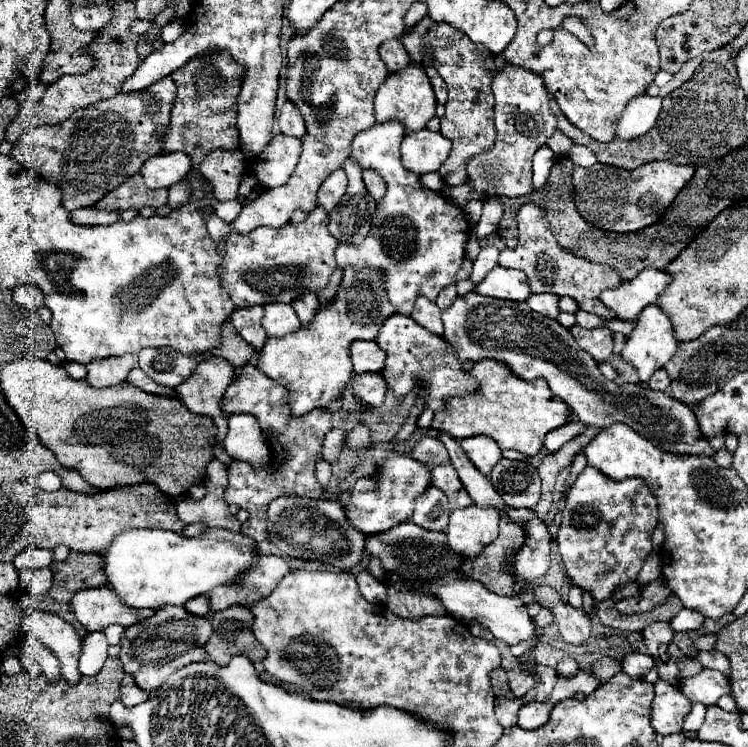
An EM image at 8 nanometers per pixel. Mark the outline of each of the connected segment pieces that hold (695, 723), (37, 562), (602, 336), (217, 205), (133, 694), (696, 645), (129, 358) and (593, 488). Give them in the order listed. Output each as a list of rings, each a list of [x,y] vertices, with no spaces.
[[[695,703],[691,713],[687,715],[687,721],[683,723],[683,731],[697,731],[703,723],[703,713],[705,713],[705,705],[703,703]]]
[[[29,547],[23,549],[15,559],[13,565],[16,569],[45,569],[53,561],[53,549],[41,549],[41,547]]]
[[[575,325],[573,337],[595,361],[605,361],[613,353],[613,331],[609,327],[595,327],[595,329],[583,329]]]
[[[212,199],[211,205],[215,214],[224,221],[235,220],[242,210],[242,205],[237,199],[227,202],[219,202]]]
[[[125,675],[123,681],[121,681],[121,701],[125,707],[135,707],[143,701],[149,699],[149,693],[139,689],[135,683],[133,683],[133,677],[131,675]]]
[[[703,635],[693,641],[693,649],[697,651],[711,651],[715,647],[715,635]]]
[[[123,355],[123,357],[107,357],[107,359],[97,359],[87,365],[87,381],[93,387],[111,387],[127,381],[127,375],[131,369],[135,369],[137,355]]]
[[[585,467],[585,471],[577,477],[573,487],[569,489],[563,509],[563,523],[557,535],[559,553],[573,585],[591,593],[595,601],[603,601],[611,597],[615,587],[635,581],[645,563],[645,557],[651,553],[651,533],[655,525],[657,525],[657,501],[643,479],[611,481],[603,477],[597,469]]]

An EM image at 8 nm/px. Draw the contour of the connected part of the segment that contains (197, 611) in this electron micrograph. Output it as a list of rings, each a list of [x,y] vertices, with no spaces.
[[[199,595],[197,599],[191,599],[191,601],[187,601],[185,603],[185,609],[189,611],[189,613],[193,613],[193,615],[209,615],[211,613],[211,609],[209,609],[209,597],[203,597],[203,595]]]

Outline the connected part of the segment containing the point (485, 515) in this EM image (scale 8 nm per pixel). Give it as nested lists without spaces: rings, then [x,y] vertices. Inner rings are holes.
[[[469,505],[465,509],[451,511],[445,533],[447,543],[455,553],[465,559],[473,559],[499,535],[499,515],[495,509]]]

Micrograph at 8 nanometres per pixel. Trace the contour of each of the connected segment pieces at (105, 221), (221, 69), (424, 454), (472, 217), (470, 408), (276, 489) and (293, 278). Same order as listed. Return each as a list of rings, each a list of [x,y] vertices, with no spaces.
[[[95,207],[71,211],[71,215],[79,225],[111,225],[119,219],[119,211],[97,211]]]
[[[207,51],[207,55],[199,55],[195,59],[191,59],[185,67],[173,71],[169,77],[173,79],[173,83],[177,85],[177,95],[173,101],[173,109],[171,109],[171,121],[169,121],[169,129],[165,131],[165,139],[163,139],[163,151],[165,153],[175,153],[181,151],[185,155],[191,157],[193,169],[199,167],[199,163],[215,149],[223,147],[223,149],[239,149],[239,131],[237,131],[237,95],[239,95],[239,87],[243,83],[243,65],[235,63],[231,59],[231,55],[227,55],[227,51]]]
[[[423,437],[415,445],[411,457],[417,459],[419,463],[427,465],[427,467],[435,467],[435,465],[449,463],[449,453],[447,453],[445,445],[439,439],[433,439],[433,437]]]
[[[469,201],[469,203],[463,207],[463,211],[465,211],[465,215],[467,215],[467,219],[469,219],[471,225],[477,225],[477,223],[479,223],[481,209],[483,209],[483,201]]]
[[[493,359],[473,363],[471,375],[479,379],[481,389],[465,397],[447,399],[445,409],[441,409],[433,419],[433,429],[447,431],[455,439],[487,435],[495,439],[501,449],[517,449],[533,457],[543,449],[545,435],[569,421],[569,405],[553,395],[543,379],[523,381],[511,375],[503,363],[495,363]]]
[[[247,363],[239,369],[241,379],[231,383],[221,399],[221,409],[227,415],[249,413],[259,421],[259,427],[267,439],[271,459],[269,463],[257,467],[251,463],[233,461],[229,463],[229,483],[225,489],[225,501],[235,503],[241,509],[249,511],[249,519],[243,525],[243,535],[261,543],[267,537],[265,531],[265,511],[267,503],[275,497],[297,495],[318,498],[323,490],[315,476],[315,465],[323,459],[322,443],[326,433],[333,428],[333,415],[325,409],[314,409],[311,415],[293,417],[287,411],[287,391],[279,383],[267,379],[253,363]]]
[[[317,207],[305,221],[283,227],[257,227],[247,235],[231,233],[227,237],[223,263],[219,265],[219,279],[229,293],[235,309],[267,303],[291,303],[303,289],[327,287],[329,275],[337,267],[335,249],[339,241],[329,235],[329,215],[323,207]]]

